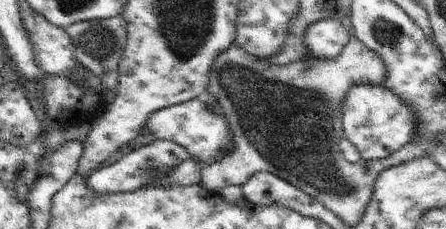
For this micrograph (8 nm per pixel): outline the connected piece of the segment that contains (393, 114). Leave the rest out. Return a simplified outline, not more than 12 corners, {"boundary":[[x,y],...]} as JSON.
{"boundary":[[353,84],[342,135],[365,159],[416,137],[413,108],[383,84]]}

